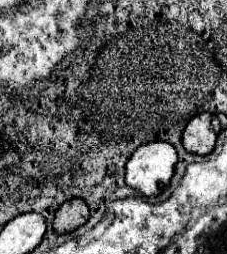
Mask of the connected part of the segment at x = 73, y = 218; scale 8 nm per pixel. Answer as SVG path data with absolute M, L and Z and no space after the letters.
M70 199L62 203L62 207L56 211L54 219L54 231L56 233L70 233L78 227L82 227L90 219L88 205L82 199Z

